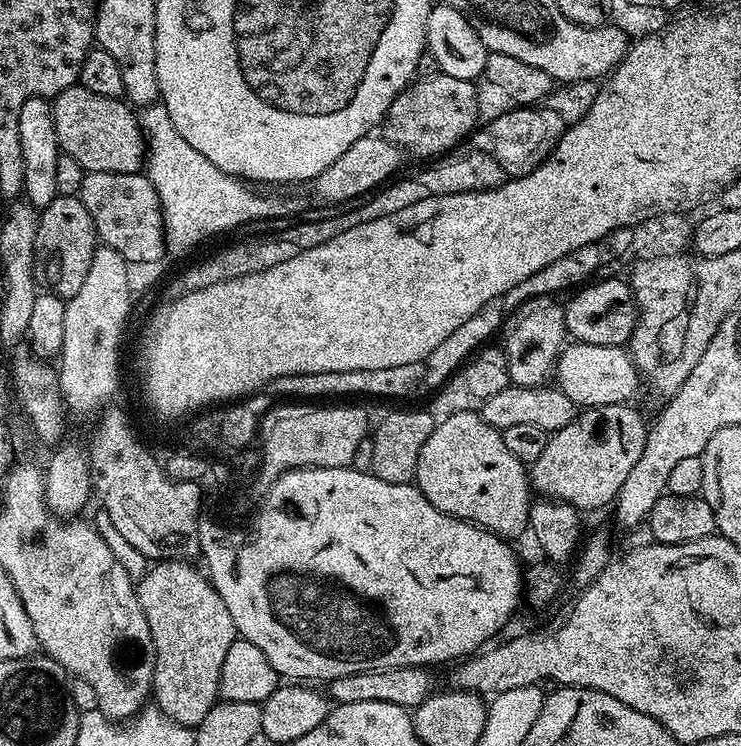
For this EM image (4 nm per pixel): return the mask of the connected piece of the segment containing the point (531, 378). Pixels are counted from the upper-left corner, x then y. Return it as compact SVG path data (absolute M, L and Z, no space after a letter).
M550 296L530 298L518 306L502 325L502 349L509 368L511 383L527 388L539 388L549 383L560 349L566 343L568 327L564 318L564 304Z

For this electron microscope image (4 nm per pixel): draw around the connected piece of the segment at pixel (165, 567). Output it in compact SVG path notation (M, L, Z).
M169 558L153 563L148 571L139 577L136 597L142 606L142 614L146 614L156 651L151 690L155 707L161 708L171 720L178 722L183 728L195 730L202 718L206 718L206 714L210 714L212 707L218 703L222 662L226 662L226 654L238 638L238 633L234 618L230 618L230 610L226 610L226 602L222 602L207 575L199 567L196 569L194 565L176 559Z

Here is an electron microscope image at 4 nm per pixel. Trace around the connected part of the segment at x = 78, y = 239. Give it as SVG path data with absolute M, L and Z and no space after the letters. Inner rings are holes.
M58 194L38 212L32 267L37 285L61 298L78 294L82 282L86 282L86 274L90 271L90 262L94 258L97 247L96 227L90 218L90 210L86 210L79 195Z

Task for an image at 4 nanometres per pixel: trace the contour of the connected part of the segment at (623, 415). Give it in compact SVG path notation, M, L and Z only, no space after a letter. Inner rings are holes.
M625 402L585 408L570 426L551 433L546 450L530 465L531 491L581 510L609 507L646 446L649 425L632 406Z

